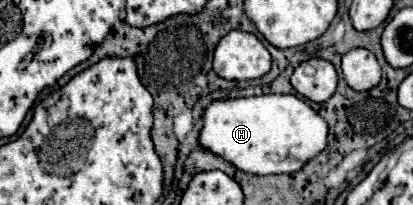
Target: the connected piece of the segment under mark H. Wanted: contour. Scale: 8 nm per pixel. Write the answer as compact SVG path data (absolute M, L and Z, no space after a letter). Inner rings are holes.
M260 95L260 97L238 97L238 99L218 99L212 101L202 115L204 127L198 135L198 143L202 149L226 159L238 171L254 173L254 175L270 175L270 173L294 173L314 155L318 155L326 145L328 125L326 121L296 95Z

